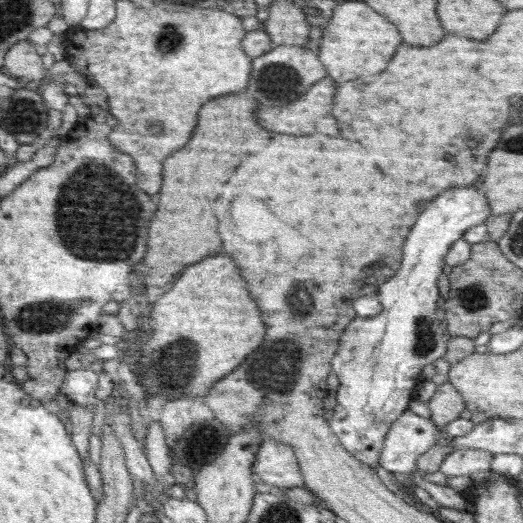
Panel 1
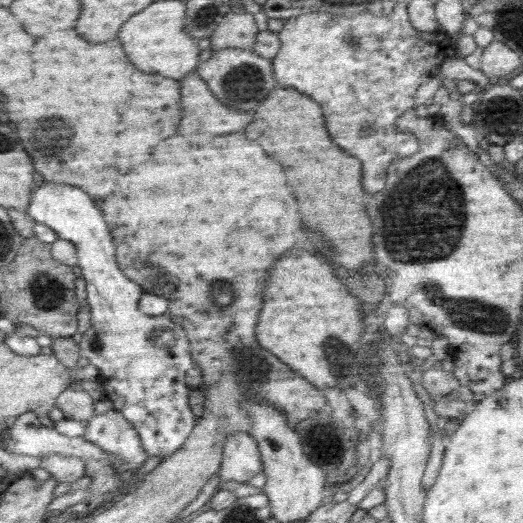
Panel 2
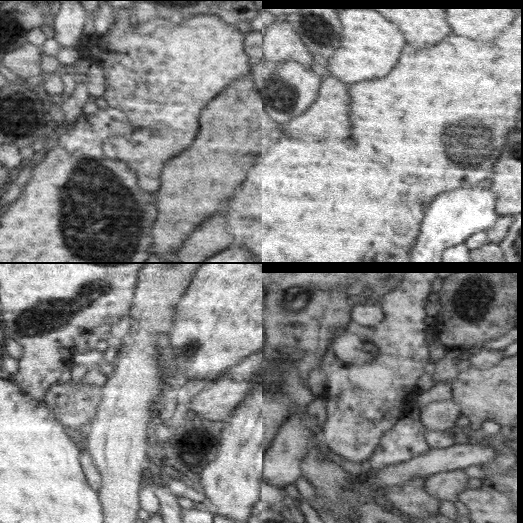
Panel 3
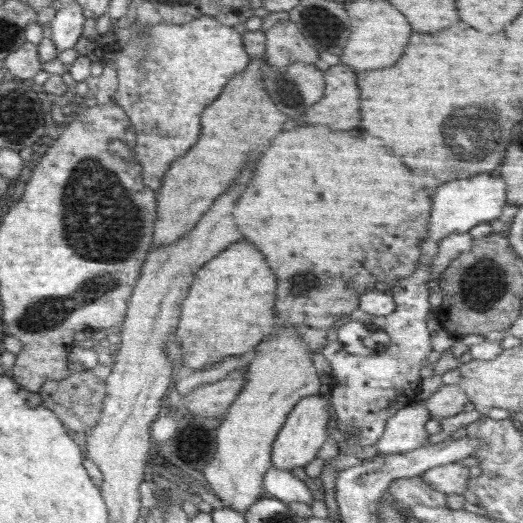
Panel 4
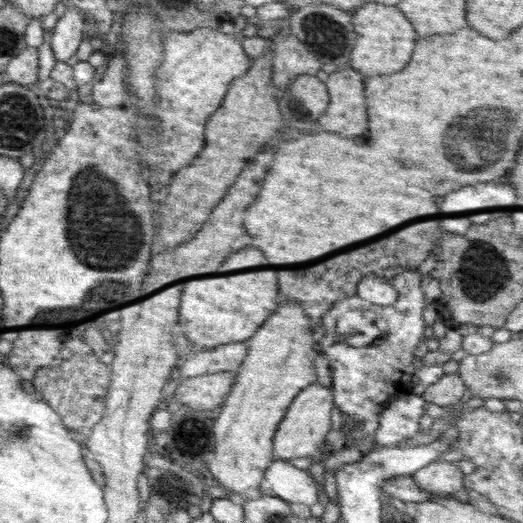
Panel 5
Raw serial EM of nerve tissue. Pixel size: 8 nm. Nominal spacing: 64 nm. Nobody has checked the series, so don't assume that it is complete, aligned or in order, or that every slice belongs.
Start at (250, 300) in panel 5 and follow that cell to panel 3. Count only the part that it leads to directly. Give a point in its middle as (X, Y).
(223, 317)

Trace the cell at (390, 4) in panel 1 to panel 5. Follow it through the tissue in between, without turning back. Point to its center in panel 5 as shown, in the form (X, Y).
(436, 2)

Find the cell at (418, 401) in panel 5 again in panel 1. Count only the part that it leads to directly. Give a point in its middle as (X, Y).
(412, 435)

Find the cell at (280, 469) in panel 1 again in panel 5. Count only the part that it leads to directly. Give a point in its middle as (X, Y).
(313, 414)

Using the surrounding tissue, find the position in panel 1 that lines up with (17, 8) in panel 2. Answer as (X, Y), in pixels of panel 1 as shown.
(505, 8)

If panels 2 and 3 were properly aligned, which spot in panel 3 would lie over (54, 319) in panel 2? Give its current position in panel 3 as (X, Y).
(462, 330)

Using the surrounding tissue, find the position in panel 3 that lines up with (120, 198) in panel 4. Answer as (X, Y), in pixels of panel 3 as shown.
(120, 199)

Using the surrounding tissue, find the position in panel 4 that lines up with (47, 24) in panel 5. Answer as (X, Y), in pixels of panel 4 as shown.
(46, 19)

